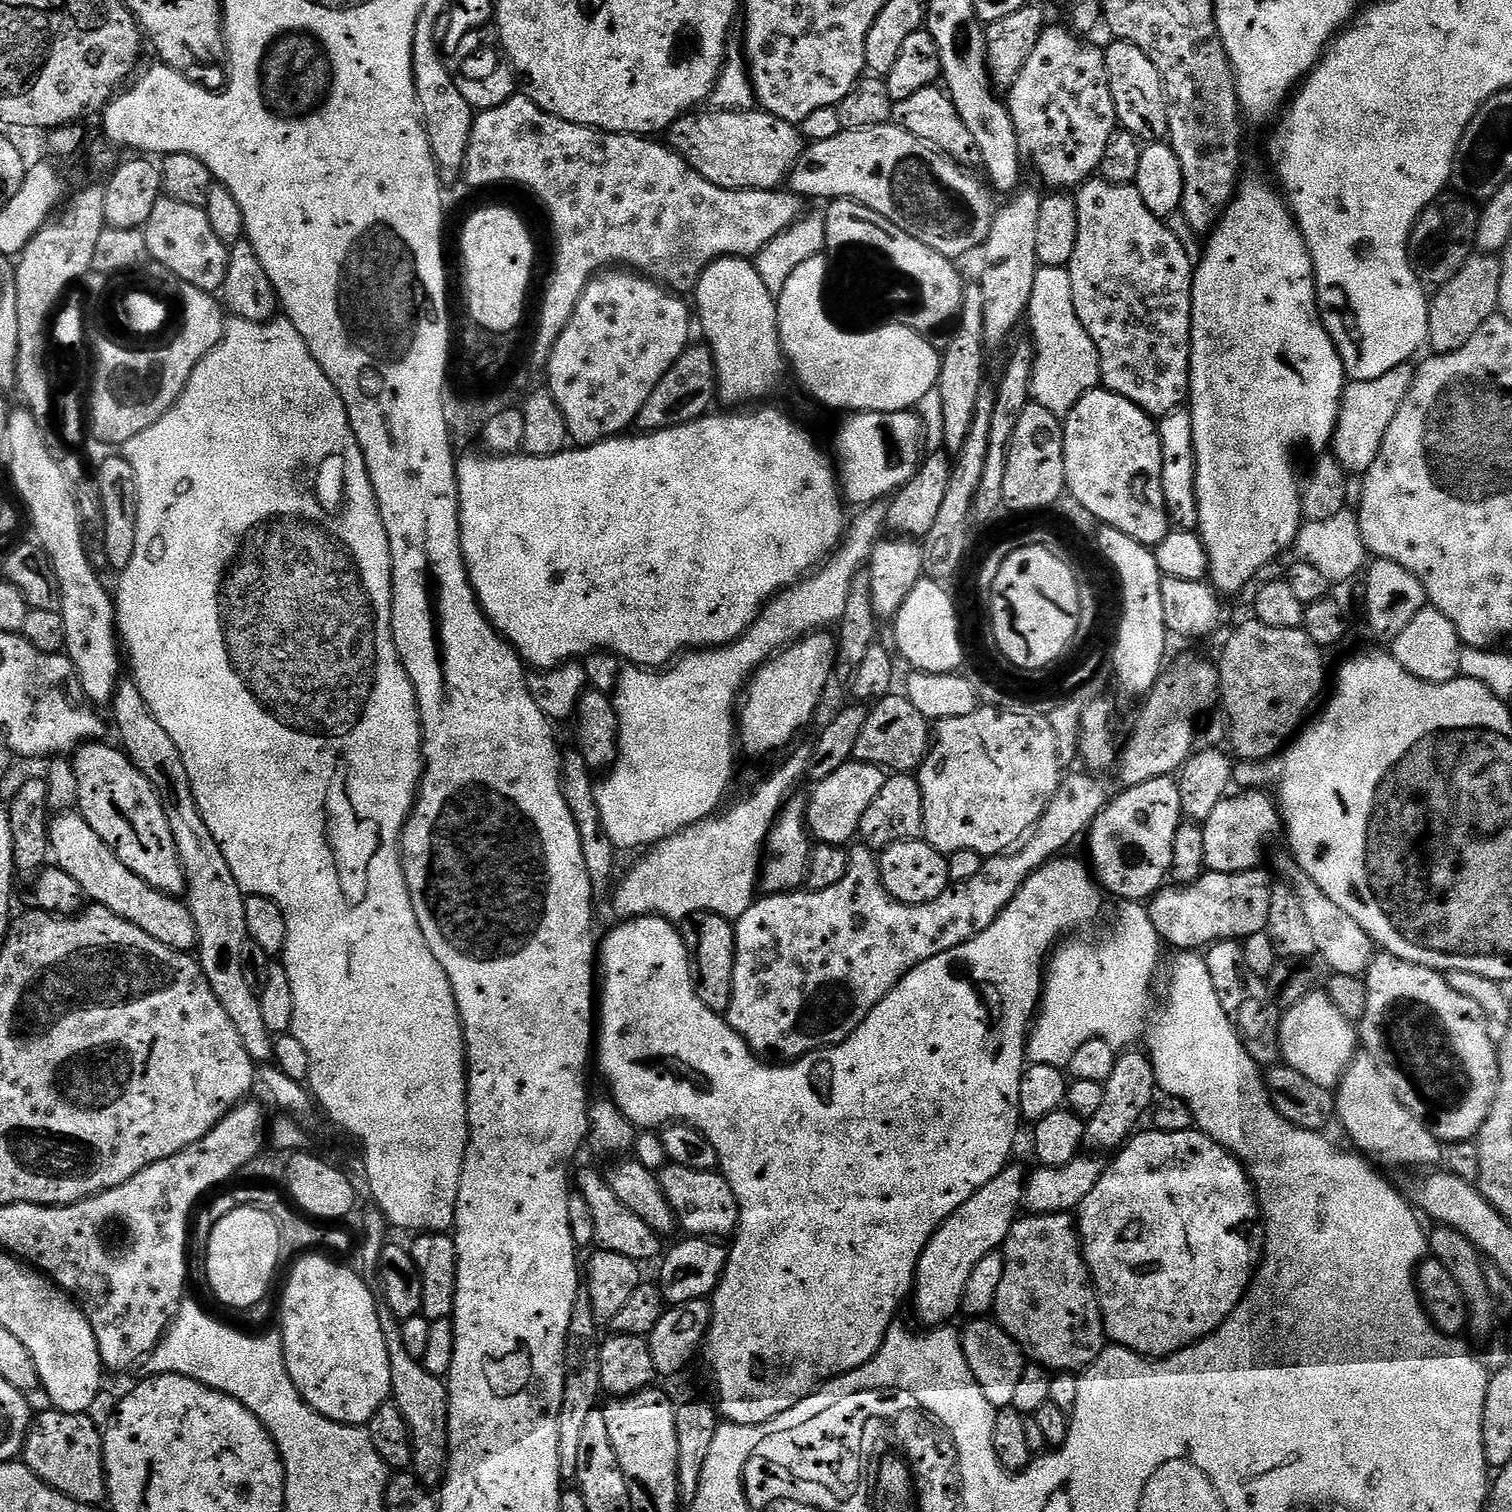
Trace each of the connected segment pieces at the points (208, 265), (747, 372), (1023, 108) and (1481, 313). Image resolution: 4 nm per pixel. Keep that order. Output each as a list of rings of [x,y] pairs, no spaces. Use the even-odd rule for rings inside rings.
[[[161,195],[160,200],[154,202],[154,210],[150,210],[150,218],[142,231],[149,257],[167,272],[173,272],[182,282],[190,282],[190,286],[203,292],[216,294],[223,289],[230,248],[214,234],[214,226],[210,226],[210,218],[203,208],[186,206],[186,202]]]
[[[725,256],[722,260],[715,260],[709,264],[708,269],[700,276],[700,281],[696,283],[696,291],[694,293],[696,299],[696,308],[700,311],[700,320],[698,316],[698,328],[704,331],[704,336],[707,343],[712,349],[712,360],[716,363],[716,379],[718,381],[718,388],[721,393],[724,392],[732,400],[752,400],[748,402],[760,402],[763,396],[768,396],[776,388],[776,383],[780,380],[780,375],[783,374],[784,368],[786,372],[786,357],[780,346],[780,323],[778,322],[778,314],[776,313],[776,306],[778,303],[777,297],[770,291],[766,290],[766,285],[763,284],[762,278],[758,278],[758,270],[755,263],[748,258],[737,258],[735,256]]]
[[[1045,27],[1038,38],[1038,46],[1034,46],[1030,58],[1026,58],[1026,66],[1022,66],[1014,86],[1006,92],[1008,113],[1014,122],[1020,155],[1036,167],[1037,174],[1052,190],[1072,190],[1089,179],[1099,169],[1102,154],[1106,154],[1106,146],[1118,131],[1103,51],[1092,44],[1083,44],[1080,41],[1083,39],[1075,31],[1065,28]]]
[[[1473,254],[1462,266],[1462,270],[1458,270],[1458,274],[1454,274],[1454,278],[1450,278],[1450,282],[1439,285],[1435,289],[1436,296],[1434,292],[1428,305],[1427,343],[1430,345],[1430,348],[1432,344],[1431,351],[1433,353],[1453,352],[1462,346],[1466,346],[1466,342],[1470,342],[1470,338],[1474,338],[1474,334],[1478,334],[1478,326],[1485,324],[1491,316],[1497,315],[1500,306],[1500,287],[1502,286],[1503,269],[1504,265],[1499,255]]]

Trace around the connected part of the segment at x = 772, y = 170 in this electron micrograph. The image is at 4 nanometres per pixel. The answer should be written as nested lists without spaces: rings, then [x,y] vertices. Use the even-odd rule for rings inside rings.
[[[707,110],[701,116],[685,114],[673,122],[666,133],[666,143],[702,178],[719,188],[738,190],[779,189],[789,179],[802,151],[802,137],[797,125],[763,110],[726,112]]]

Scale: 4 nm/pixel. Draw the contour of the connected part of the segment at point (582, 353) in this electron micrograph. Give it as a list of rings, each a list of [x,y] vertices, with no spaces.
[[[605,270],[593,276],[582,294],[578,306],[574,308],[574,314],[570,318],[570,322],[566,322],[566,326],[562,330],[558,342],[552,347],[552,353],[546,365],[546,371],[548,371],[547,391],[550,393],[552,399],[559,404],[561,411],[565,415],[566,424],[569,429],[592,427],[594,431],[600,432],[596,434],[607,438],[627,433],[631,429],[628,427],[639,416],[641,419],[642,413],[648,407],[650,394],[654,394],[654,386],[658,386],[658,382],[662,382],[662,378],[668,373],[670,366],[674,366],[674,362],[678,362],[678,358],[684,353],[685,348],[689,347],[690,340],[688,340],[688,335],[691,334],[692,328],[694,332],[693,317],[692,320],[688,317],[688,308],[680,300],[683,299],[677,293],[657,284],[655,280],[650,280],[647,276],[641,276],[632,270]]]

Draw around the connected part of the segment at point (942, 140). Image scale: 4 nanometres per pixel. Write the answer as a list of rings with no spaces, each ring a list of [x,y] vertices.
[[[931,84],[924,90],[910,94],[910,98],[895,101],[892,106],[892,120],[910,134],[914,134],[914,138],[924,140],[937,152],[944,153],[961,168],[976,170],[981,167],[982,154],[978,154],[974,137],[970,135],[970,130],[966,130],[966,122],[962,122],[962,114],[958,114],[954,102],[943,87]]]

